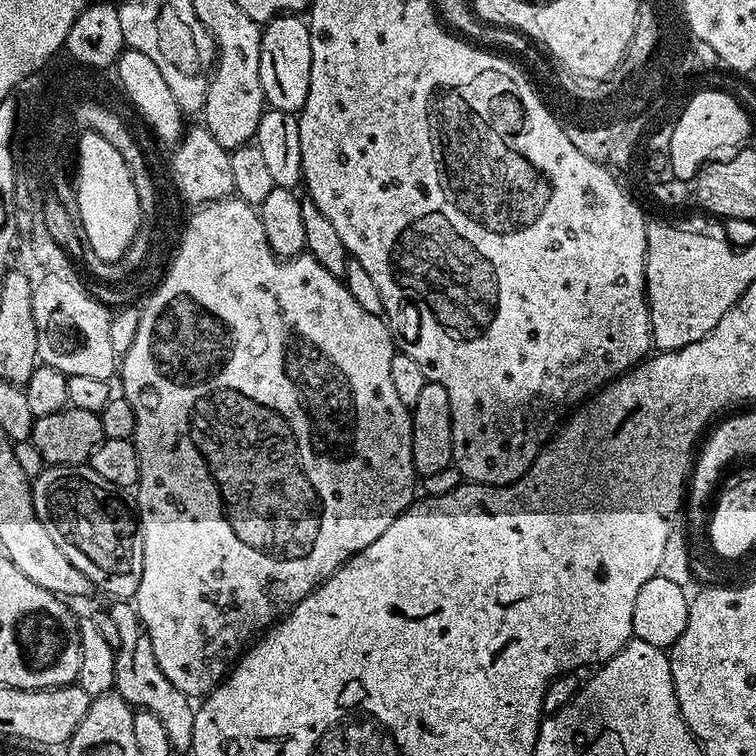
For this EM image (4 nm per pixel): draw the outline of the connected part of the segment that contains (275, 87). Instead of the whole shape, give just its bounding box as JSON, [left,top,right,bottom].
[260,15,310,113]

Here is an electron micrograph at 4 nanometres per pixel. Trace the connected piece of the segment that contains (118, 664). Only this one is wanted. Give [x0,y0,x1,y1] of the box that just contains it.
[107,600,196,753]

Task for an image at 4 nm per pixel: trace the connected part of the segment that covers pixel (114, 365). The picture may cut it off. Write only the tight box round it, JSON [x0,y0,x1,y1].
[32,271,118,381]

